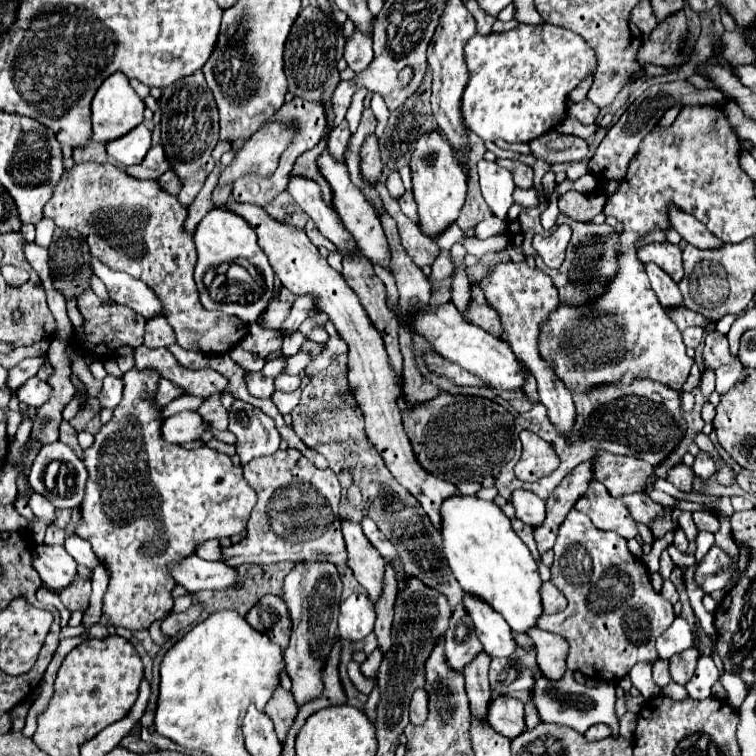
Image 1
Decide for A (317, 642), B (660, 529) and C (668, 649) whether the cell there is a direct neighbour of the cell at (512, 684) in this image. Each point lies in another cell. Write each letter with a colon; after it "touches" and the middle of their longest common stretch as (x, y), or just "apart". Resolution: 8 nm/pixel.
A: apart
B: apart
C: apart

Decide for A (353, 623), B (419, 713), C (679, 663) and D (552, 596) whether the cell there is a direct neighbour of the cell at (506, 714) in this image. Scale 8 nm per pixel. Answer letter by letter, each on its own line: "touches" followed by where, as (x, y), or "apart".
A: apart
B: apart
C: apart
D: apart

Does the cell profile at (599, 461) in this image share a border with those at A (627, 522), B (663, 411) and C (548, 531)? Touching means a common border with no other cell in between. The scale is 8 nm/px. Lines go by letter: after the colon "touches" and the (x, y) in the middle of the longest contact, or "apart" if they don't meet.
A: touches (606, 489)
B: touches (623, 454)
C: touches (592, 469)

